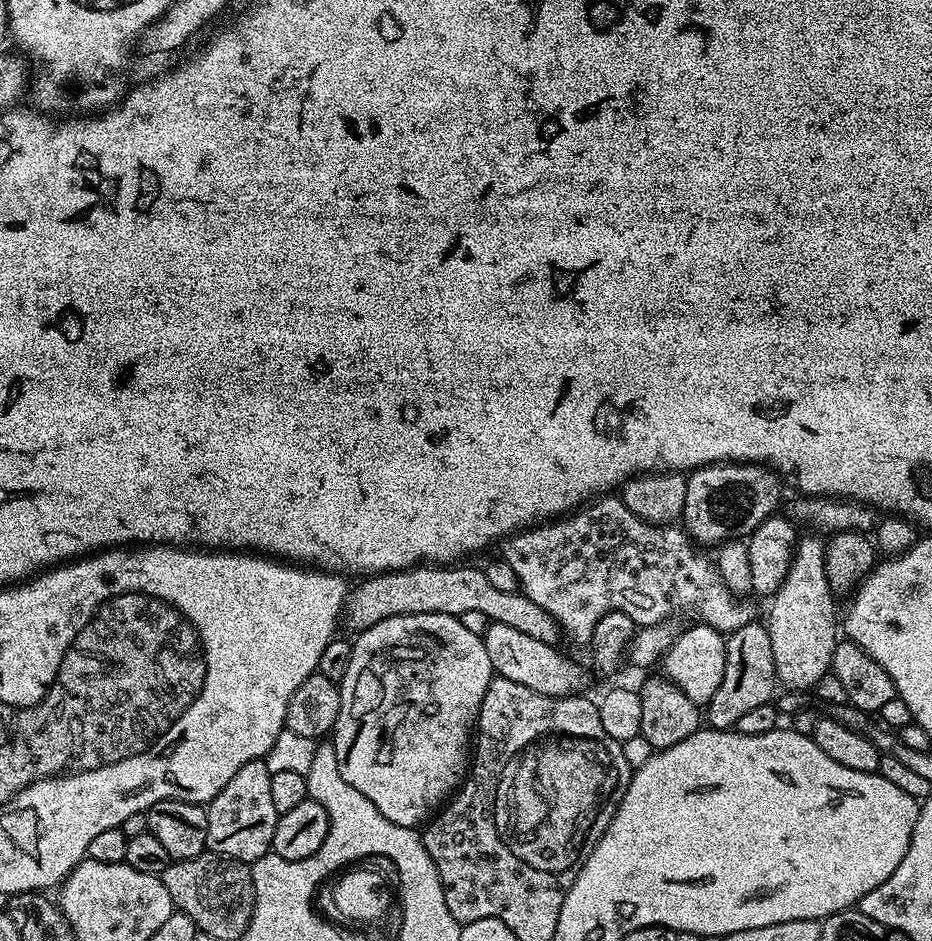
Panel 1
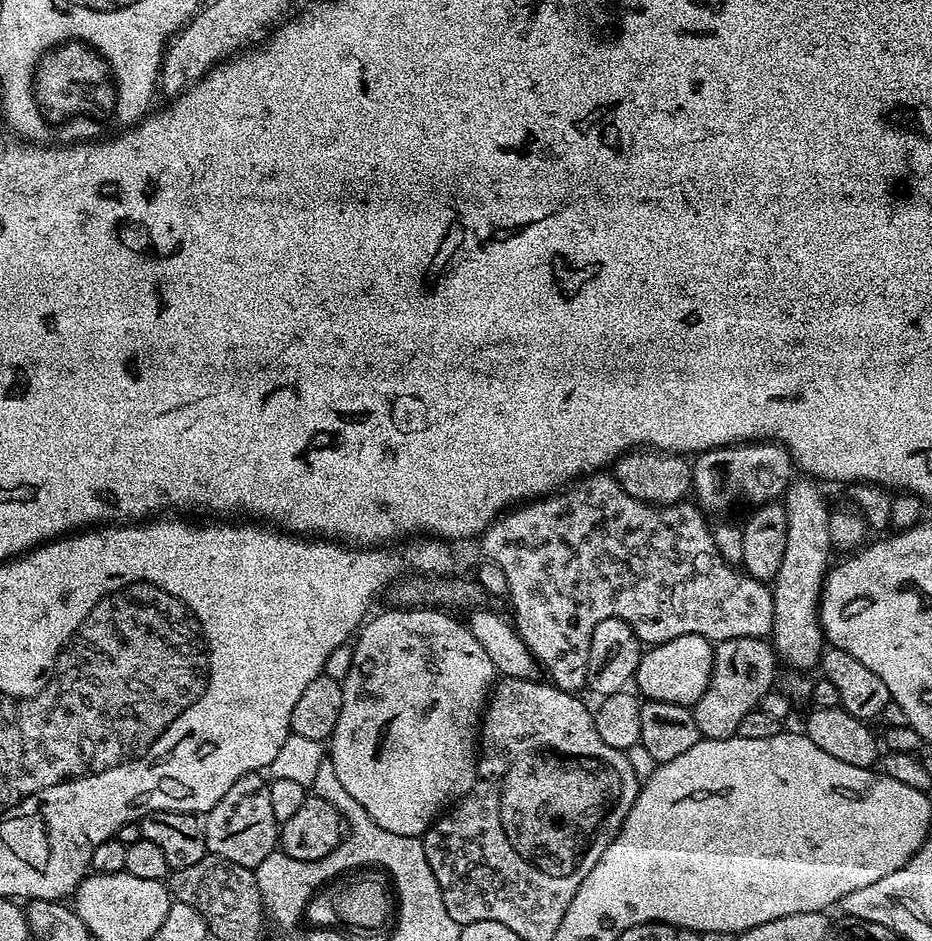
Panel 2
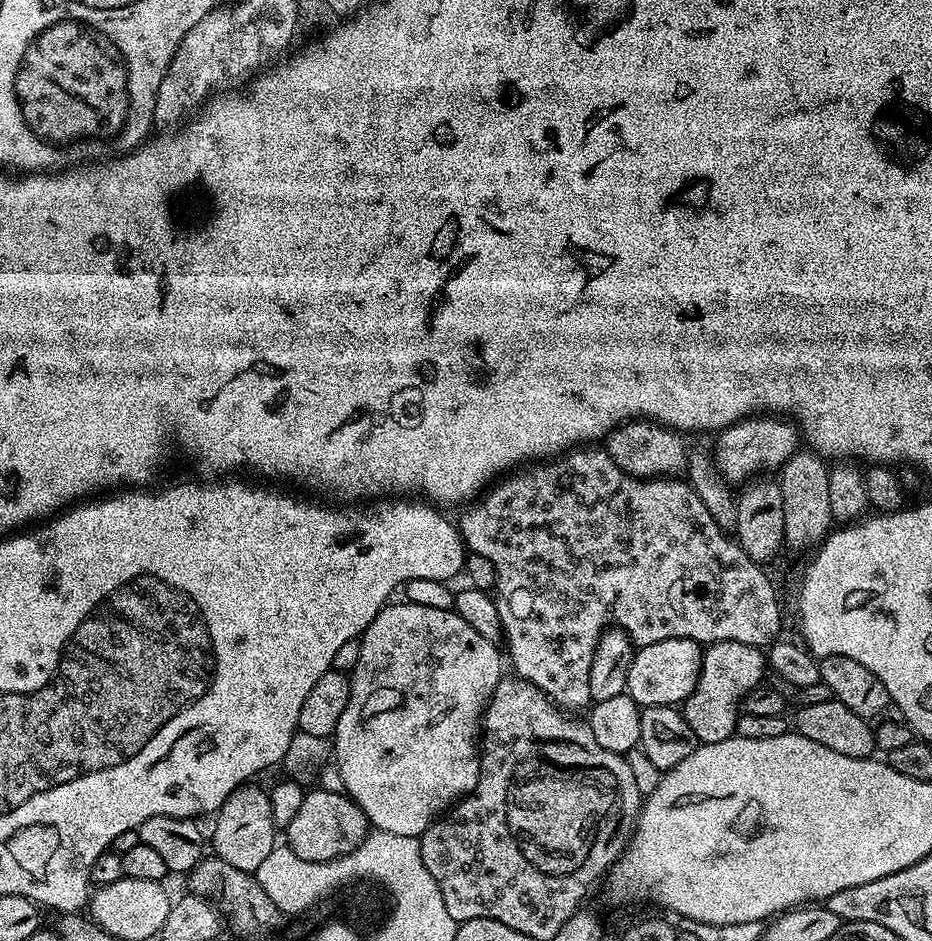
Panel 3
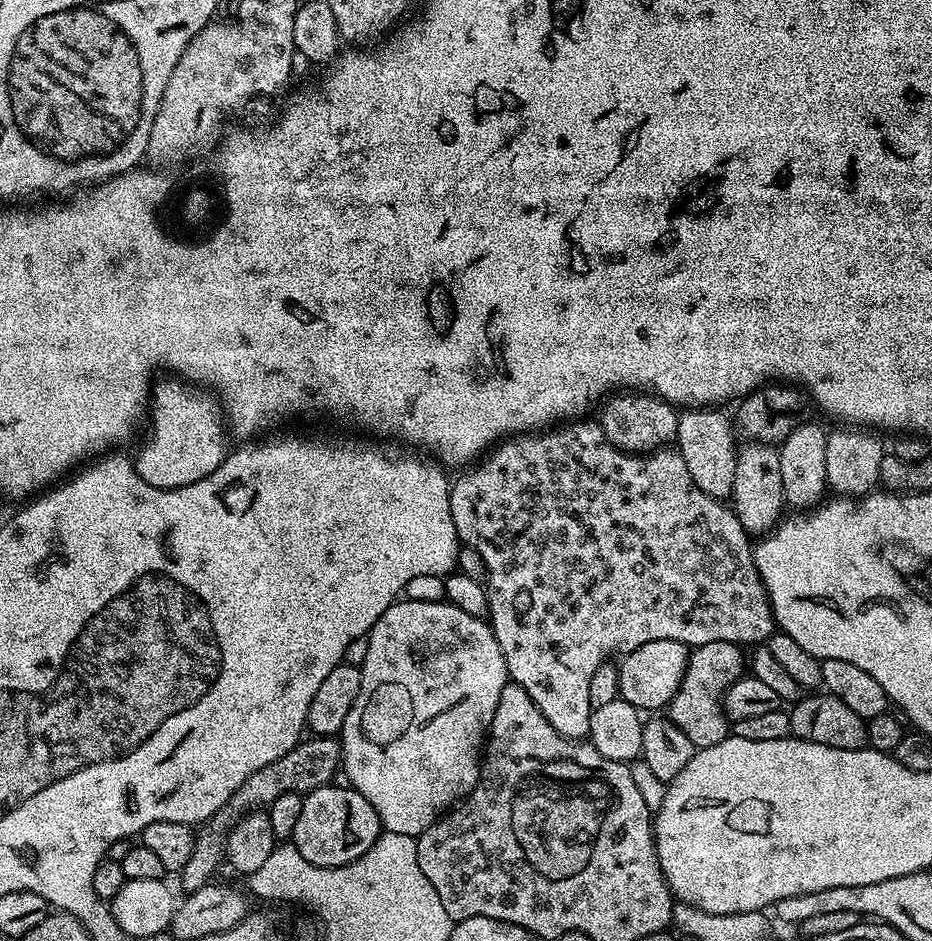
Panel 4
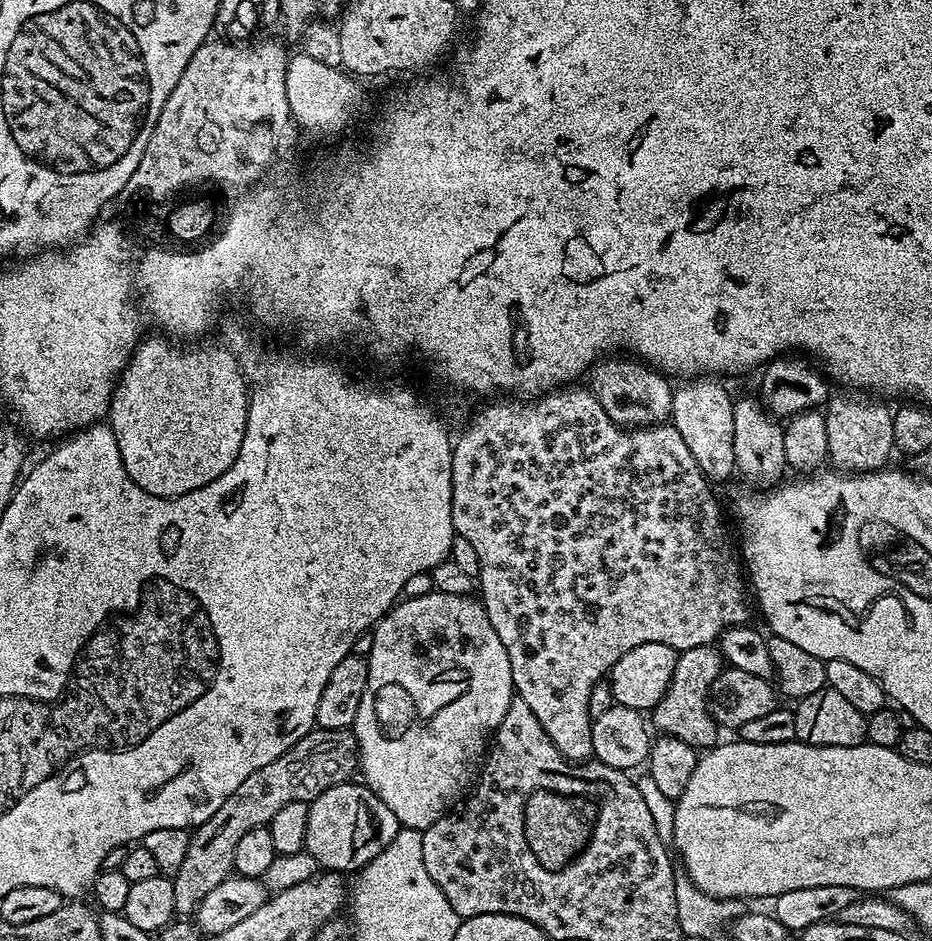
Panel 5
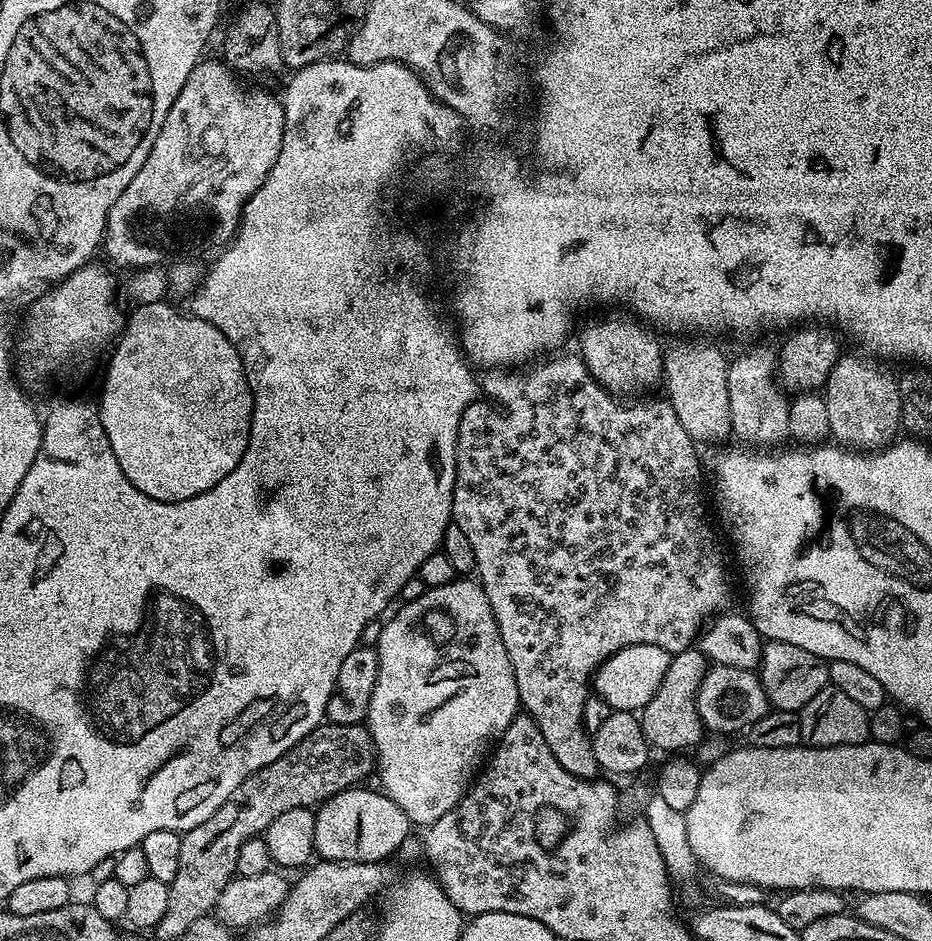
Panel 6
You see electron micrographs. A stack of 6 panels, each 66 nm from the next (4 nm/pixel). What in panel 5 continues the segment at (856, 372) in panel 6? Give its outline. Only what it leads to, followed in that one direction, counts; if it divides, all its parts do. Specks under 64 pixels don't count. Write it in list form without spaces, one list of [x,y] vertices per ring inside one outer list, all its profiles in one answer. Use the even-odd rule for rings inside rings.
[[[868,394],[833,395],[826,405],[826,442],[828,443],[828,458],[833,469],[842,472],[876,472],[889,463],[894,456],[894,422],[893,409],[887,408],[885,401],[873,398]]]

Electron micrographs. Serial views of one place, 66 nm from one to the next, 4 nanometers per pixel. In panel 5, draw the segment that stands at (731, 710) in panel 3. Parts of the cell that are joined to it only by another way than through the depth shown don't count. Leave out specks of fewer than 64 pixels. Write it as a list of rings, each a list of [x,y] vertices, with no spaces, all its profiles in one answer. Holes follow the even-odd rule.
[[[712,644],[694,646],[679,653],[674,668],[674,678],[656,707],[651,709],[650,724],[657,733],[678,738],[694,749],[707,750],[718,743],[718,725],[708,708],[708,691],[714,686],[720,672],[724,671],[726,661]]]

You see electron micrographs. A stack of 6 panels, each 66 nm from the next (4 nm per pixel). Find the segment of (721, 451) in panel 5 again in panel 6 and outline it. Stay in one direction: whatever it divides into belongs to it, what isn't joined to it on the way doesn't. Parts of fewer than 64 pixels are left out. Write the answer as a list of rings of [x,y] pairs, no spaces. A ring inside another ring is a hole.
[[[692,338],[689,344],[667,345],[663,353],[664,374],[662,377],[663,387],[668,387],[666,399],[674,414],[678,414],[678,422],[682,422],[682,430],[690,434],[693,441],[700,440],[724,440],[733,435],[732,419],[730,418],[730,390],[728,389],[728,366],[729,361],[712,344],[707,344],[707,339]]]

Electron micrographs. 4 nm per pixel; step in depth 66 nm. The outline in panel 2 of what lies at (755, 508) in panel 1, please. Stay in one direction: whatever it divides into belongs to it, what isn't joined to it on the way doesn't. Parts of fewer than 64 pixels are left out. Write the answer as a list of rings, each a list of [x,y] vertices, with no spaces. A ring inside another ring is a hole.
[[[775,442],[727,444],[725,448],[711,448],[708,452],[699,453],[692,464],[694,500],[700,511],[709,517],[726,511],[739,496],[751,506],[779,501],[793,479],[792,455]]]

